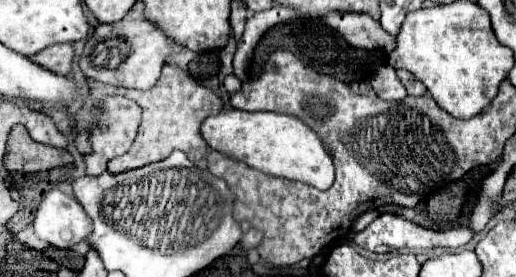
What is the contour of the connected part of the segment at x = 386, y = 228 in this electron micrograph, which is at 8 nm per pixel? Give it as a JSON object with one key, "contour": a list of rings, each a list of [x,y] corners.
{"contour":[[[381,214],[363,232],[353,236],[353,244],[361,246],[369,252],[377,252],[377,254],[387,254],[387,252],[393,252],[399,248],[409,248],[409,250],[429,250],[429,248],[437,248],[437,246],[459,248],[459,246],[465,246],[473,238],[473,230],[468,226],[458,227],[447,229],[445,232],[435,232],[435,230],[417,226],[417,224],[413,224],[401,216],[395,216],[395,214]]]}

